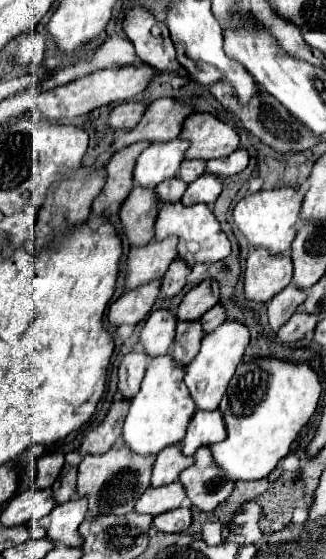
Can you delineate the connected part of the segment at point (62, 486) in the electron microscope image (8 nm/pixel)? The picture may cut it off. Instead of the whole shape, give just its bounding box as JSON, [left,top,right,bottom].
[53,463,77,505]

